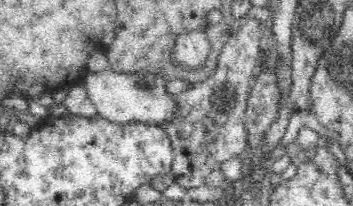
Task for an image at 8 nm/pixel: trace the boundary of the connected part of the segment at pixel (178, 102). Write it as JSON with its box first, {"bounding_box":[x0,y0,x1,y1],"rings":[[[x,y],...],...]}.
{"bounding_box":[156,17,263,190],"rings":[[[246,17],[237,25],[237,32],[231,36],[225,44],[219,56],[216,71],[202,83],[197,83],[179,94],[174,94],[175,112],[171,118],[163,120],[161,124],[156,123],[167,133],[171,139],[173,147],[173,162],[169,172],[173,174],[174,182],[185,187],[187,190],[196,189],[201,186],[207,188],[231,189],[232,183],[227,181],[226,175],[221,168],[221,164],[231,158],[239,157],[246,147],[246,137],[248,136],[245,126],[246,102],[250,96],[252,85],[252,73],[258,69],[263,48],[260,45],[262,40],[262,21],[254,17]]]}

